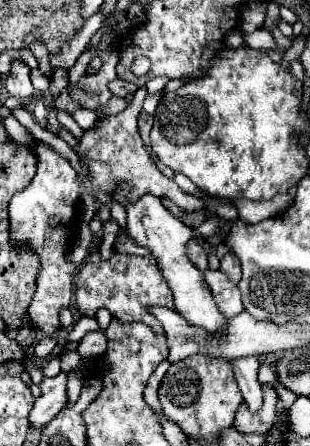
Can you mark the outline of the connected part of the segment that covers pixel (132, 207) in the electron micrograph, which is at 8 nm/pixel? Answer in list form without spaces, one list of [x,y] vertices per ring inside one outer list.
[[[143,194],[137,202],[131,202],[125,206],[127,210],[127,232],[129,236],[139,244],[139,246],[145,246],[151,250],[151,254],[155,256],[155,260],[159,262],[159,268],[163,272],[163,276],[167,278],[167,284],[171,286],[173,290],[173,296],[175,296],[175,306],[177,306],[177,312],[193,326],[201,326],[205,328],[207,332],[219,336],[219,330],[223,328],[223,324],[227,322],[223,318],[223,314],[219,314],[217,306],[215,306],[215,300],[211,296],[211,290],[207,288],[204,277],[201,276],[201,272],[189,262],[187,254],[185,254],[185,246],[187,242],[195,236],[200,235],[204,238],[216,235],[220,230],[218,216],[212,215],[205,222],[203,222],[195,230],[185,226],[181,220],[177,220],[163,204],[161,204],[161,198],[153,196],[153,194]]]

